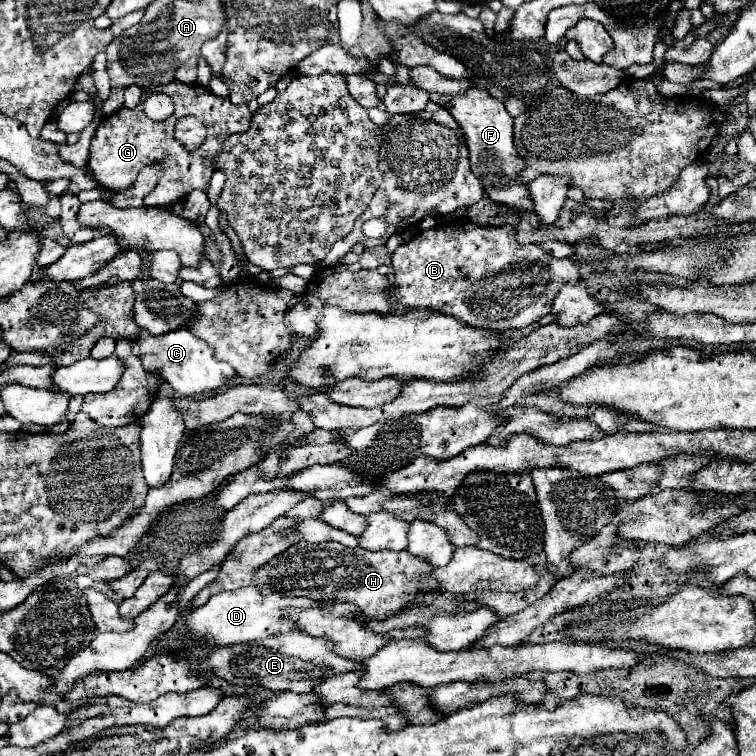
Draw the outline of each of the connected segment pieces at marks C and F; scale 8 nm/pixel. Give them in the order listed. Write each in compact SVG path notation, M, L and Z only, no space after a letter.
M178 328L172 332L166 332L164 336L152 336L148 332L140 332L138 336L138 346L140 346L140 360L146 372L160 376L166 380L176 394L180 396L194 396L200 392L216 390L228 382L236 374L228 362L218 362L212 356L212 348L204 344L204 340L192 336L188 328Z
M470 88L464 94L450 96L450 100L442 106L448 112L452 112L454 120L460 124L460 128L466 136L472 172L482 182L486 194L492 196L492 200L496 200L496 202L512 204L520 210L532 210L528 186L516 184L516 180L512 180L520 172L520 168L524 168L524 160L516 156L516 148L514 148L514 140L512 140L512 116L506 112L504 104L500 100L492 98L486 90Z

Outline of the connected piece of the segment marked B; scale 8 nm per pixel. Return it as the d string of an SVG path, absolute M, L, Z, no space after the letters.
M472 222L442 224L398 246L392 258L394 300L412 308L440 310L472 328L494 332L522 328L546 316L560 286L580 278L570 258L554 258L540 244L518 244L510 224L498 228Z

